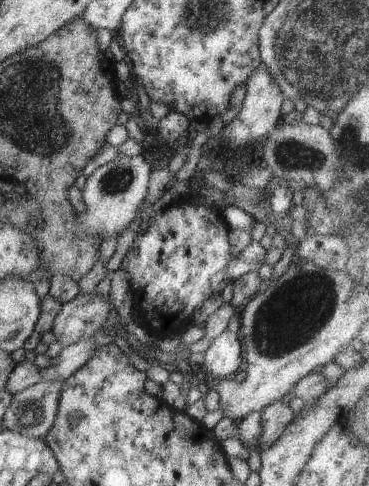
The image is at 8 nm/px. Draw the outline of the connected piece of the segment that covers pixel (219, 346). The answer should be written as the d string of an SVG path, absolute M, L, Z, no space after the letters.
M223 331L216 336L203 355L198 374L211 372L217 378L227 379L237 373L241 364L241 346L238 333Z

